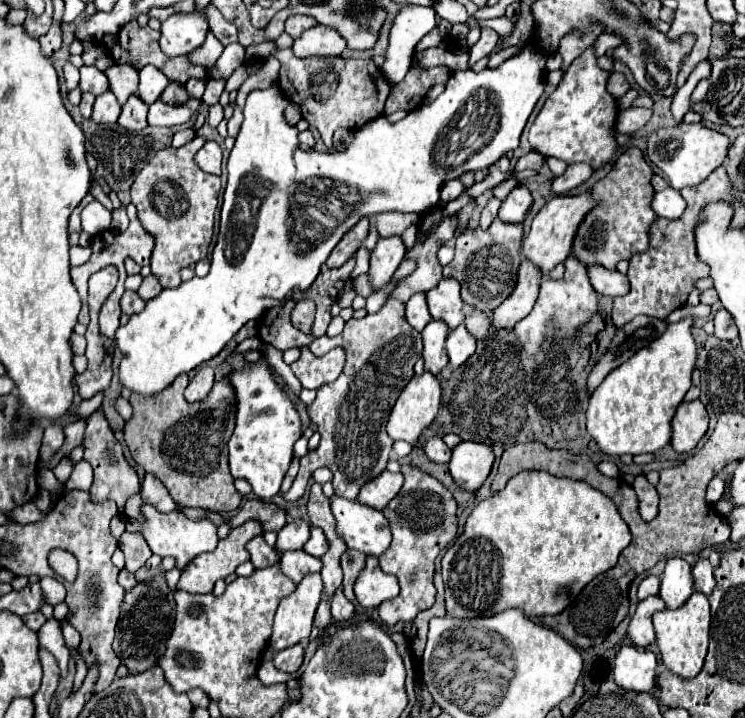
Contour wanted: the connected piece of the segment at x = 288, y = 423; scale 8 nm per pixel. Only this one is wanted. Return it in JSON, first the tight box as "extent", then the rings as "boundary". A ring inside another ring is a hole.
{"extent":[228,358,302,500],"boundary":[[[262,358],[248,370],[234,370],[230,382],[238,396],[236,430],[228,442],[230,472],[234,478],[246,478],[260,500],[270,500],[280,490],[280,480],[294,458],[294,442],[302,436],[298,412],[288,394],[276,384]]]}

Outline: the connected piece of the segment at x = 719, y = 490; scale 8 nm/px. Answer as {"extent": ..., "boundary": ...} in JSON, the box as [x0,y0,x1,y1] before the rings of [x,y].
{"extent":[706,476,724,505],"boundary":[[[715,476],[708,485],[706,493],[706,501],[710,505],[715,505],[724,494],[724,478]]]}

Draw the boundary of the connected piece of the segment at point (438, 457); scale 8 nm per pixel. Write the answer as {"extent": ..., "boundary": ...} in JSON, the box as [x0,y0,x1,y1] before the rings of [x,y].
{"extent":[424,438,452,464],"boundary":[[[428,438],[424,444],[424,452],[432,462],[446,464],[452,458],[452,450],[446,446],[442,438]]]}

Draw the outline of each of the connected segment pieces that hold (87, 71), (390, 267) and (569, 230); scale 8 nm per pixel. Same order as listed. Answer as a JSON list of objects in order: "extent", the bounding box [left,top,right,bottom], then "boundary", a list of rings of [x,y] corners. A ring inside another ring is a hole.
[{"extent":[80,66,110,94],"boundary":[[[82,66],[80,68],[80,90],[92,92],[92,94],[104,94],[110,88],[108,78],[104,72],[100,72],[96,66]]]},{"extent":[370,236,406,290],"boundary":[[[390,236],[390,238],[380,238],[372,258],[370,258],[370,284],[374,286],[374,290],[382,290],[392,282],[394,272],[398,270],[400,262],[404,260],[406,254],[406,246],[402,242],[402,238],[398,236]]]},{"extent":[522,194,594,274],"boundary":[[[578,194],[578,196],[554,196],[532,220],[532,228],[530,234],[526,236],[524,244],[522,244],[522,256],[526,260],[530,260],[532,264],[536,264],[544,274],[550,272],[554,266],[558,266],[560,262],[564,262],[570,254],[572,248],[572,240],[576,234],[576,226],[584,220],[584,214],[588,214],[588,210],[594,208],[594,200],[592,196],[586,194]]]}]

